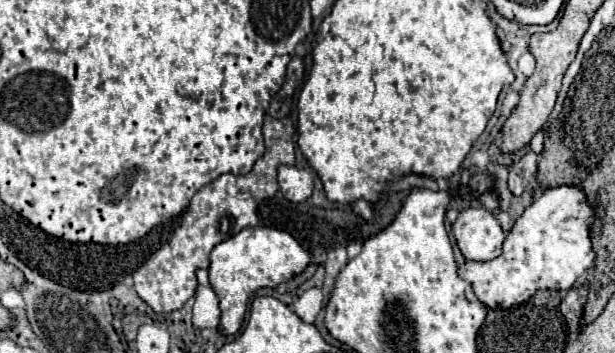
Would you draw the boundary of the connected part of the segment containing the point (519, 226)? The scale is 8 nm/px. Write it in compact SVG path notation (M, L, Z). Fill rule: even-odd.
M576 184L546 188L510 230L502 256L488 262L466 262L458 276L474 286L474 294L488 308L510 308L526 302L540 288L568 290L594 264L590 224L594 222L594 204Z

